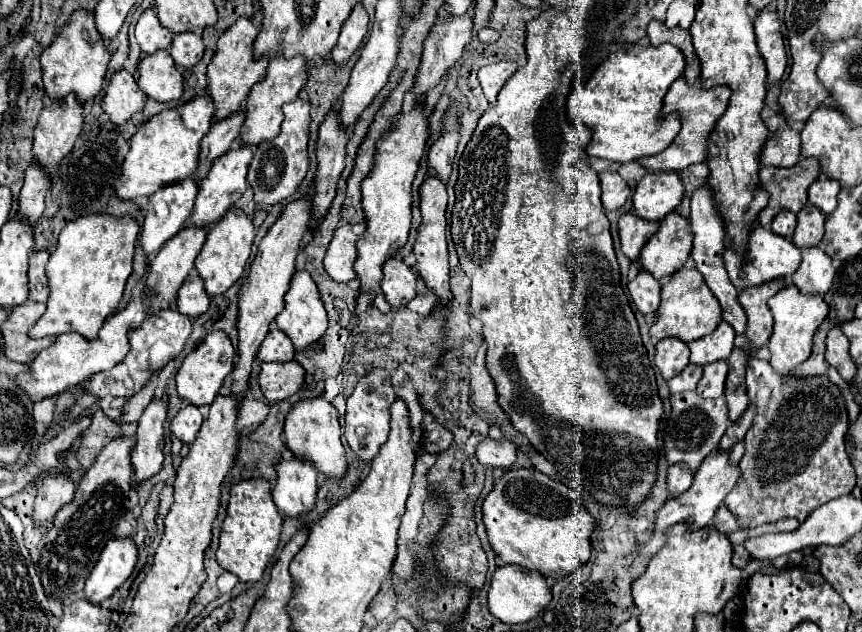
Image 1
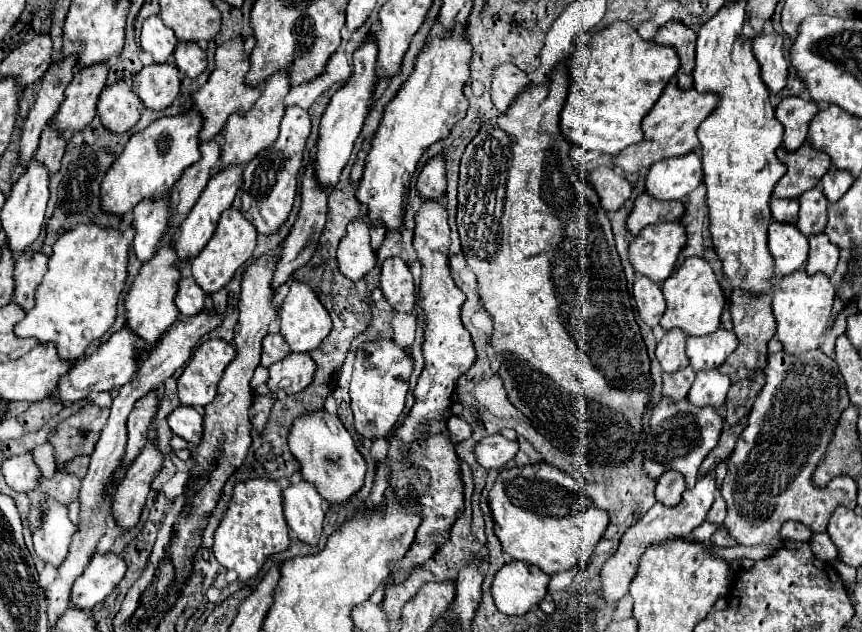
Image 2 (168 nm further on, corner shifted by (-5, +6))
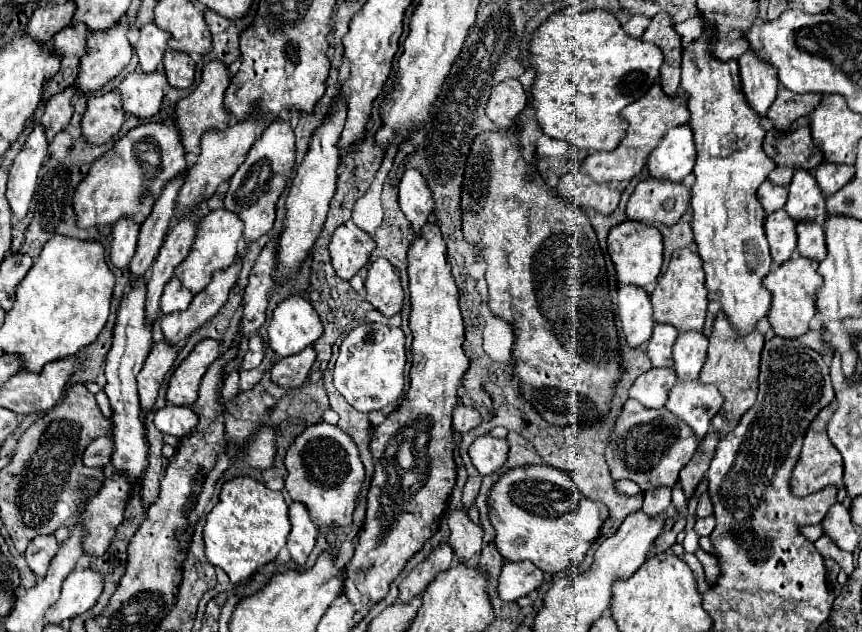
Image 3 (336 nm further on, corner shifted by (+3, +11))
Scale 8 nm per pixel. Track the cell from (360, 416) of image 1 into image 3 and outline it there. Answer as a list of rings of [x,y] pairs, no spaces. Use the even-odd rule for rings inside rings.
[[[360,324],[342,342],[334,366],[334,386],[358,412],[374,412],[392,406],[404,388],[404,332],[384,324]]]

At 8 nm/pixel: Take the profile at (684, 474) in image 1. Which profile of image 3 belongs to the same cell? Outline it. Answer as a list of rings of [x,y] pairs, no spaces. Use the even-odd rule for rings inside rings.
[[[662,486],[662,488],[652,488],[650,492],[646,492],[644,496],[644,506],[642,510],[648,514],[648,516],[656,516],[656,514],[664,514],[666,508],[670,506],[670,496],[672,496],[672,490]]]

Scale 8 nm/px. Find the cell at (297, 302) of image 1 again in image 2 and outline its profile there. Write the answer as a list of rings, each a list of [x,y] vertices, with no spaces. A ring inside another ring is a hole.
[[[294,281],[290,285],[290,291],[288,291],[284,305],[280,309],[280,335],[288,343],[290,351],[292,353],[310,353],[330,333],[330,329],[332,329],[330,313],[318,301],[316,293],[308,285]]]

